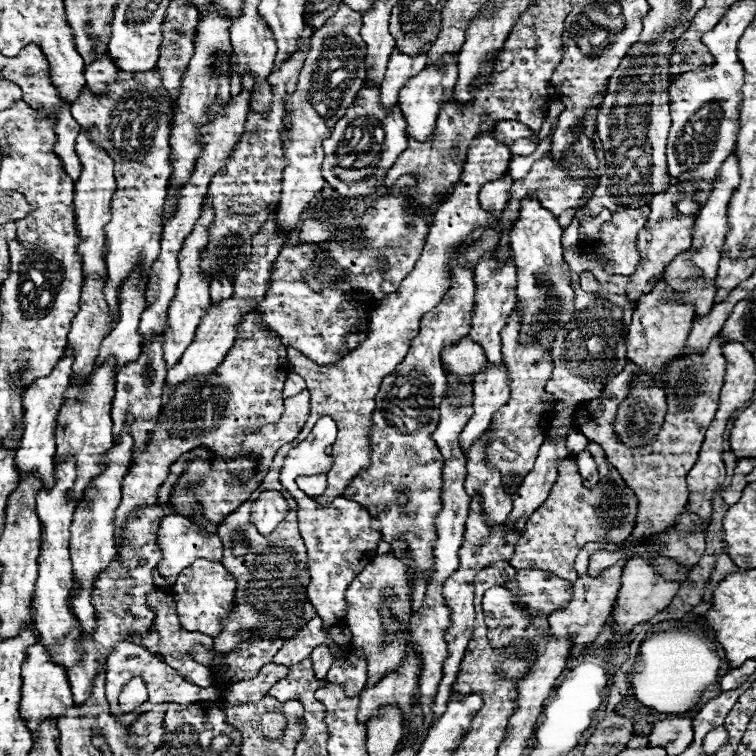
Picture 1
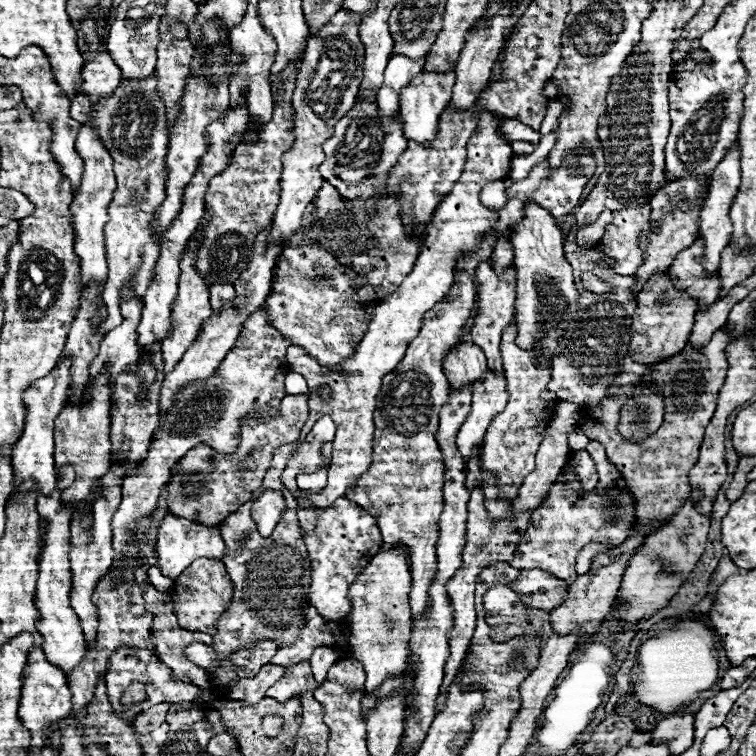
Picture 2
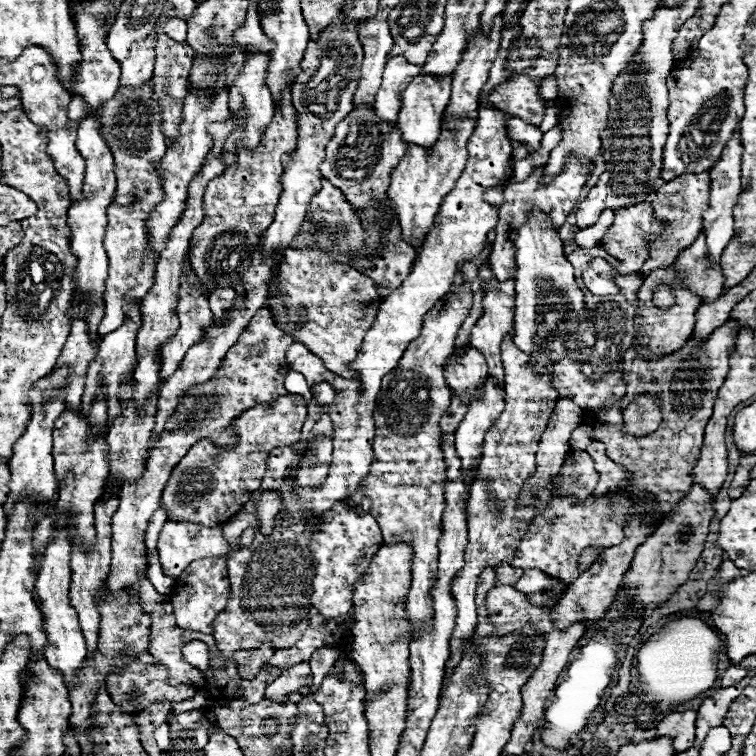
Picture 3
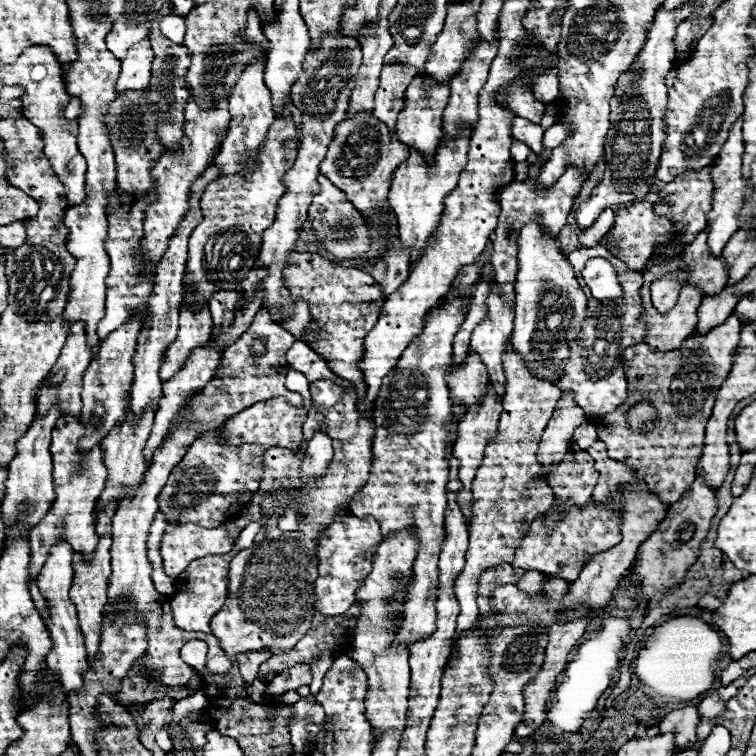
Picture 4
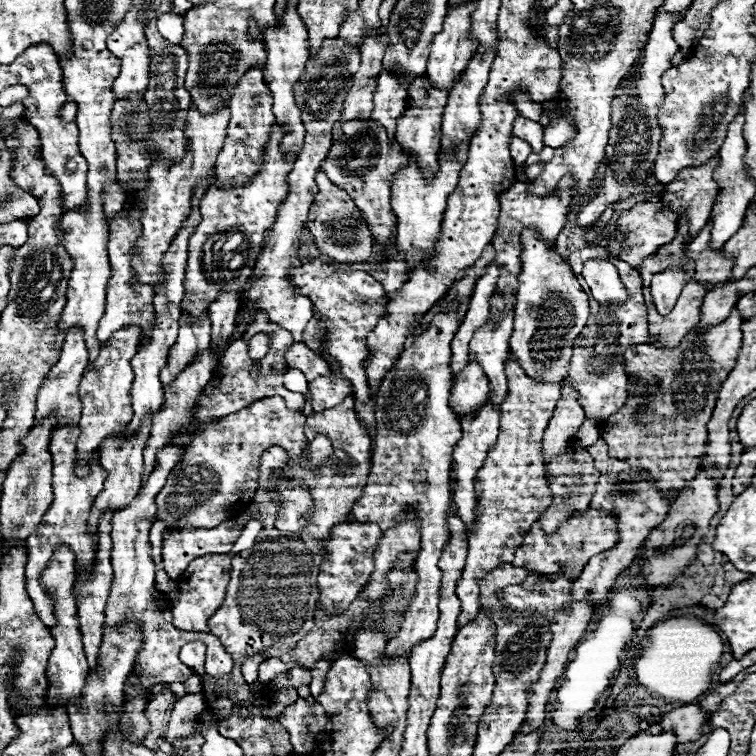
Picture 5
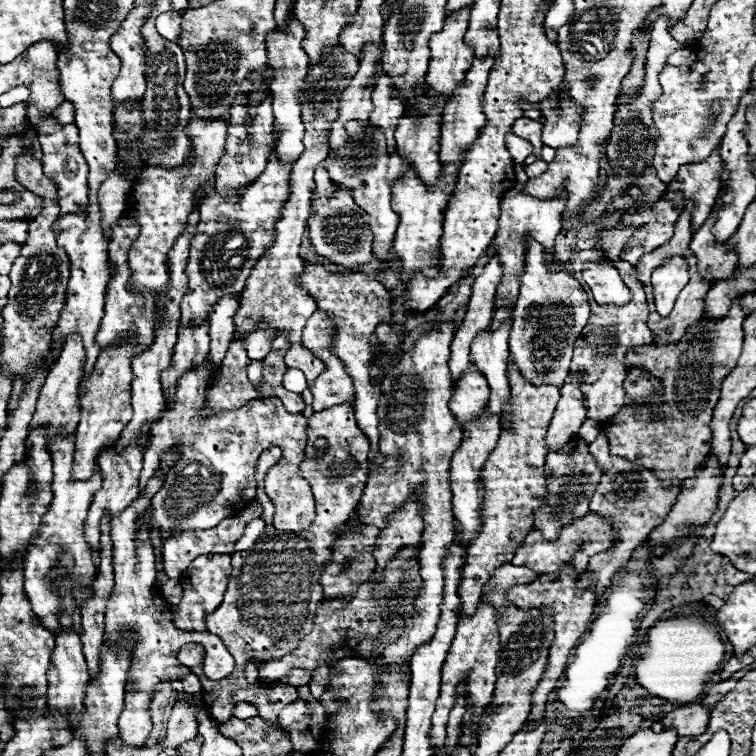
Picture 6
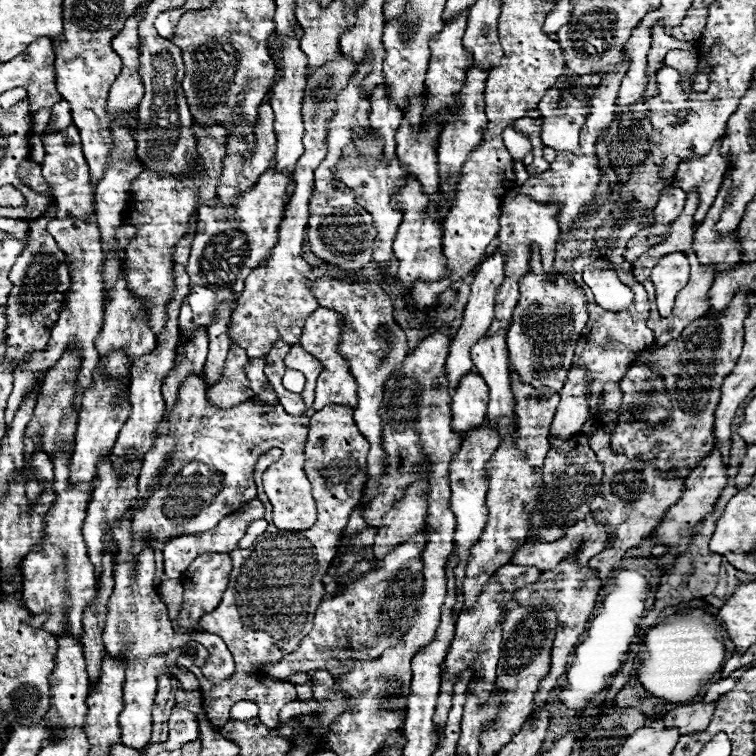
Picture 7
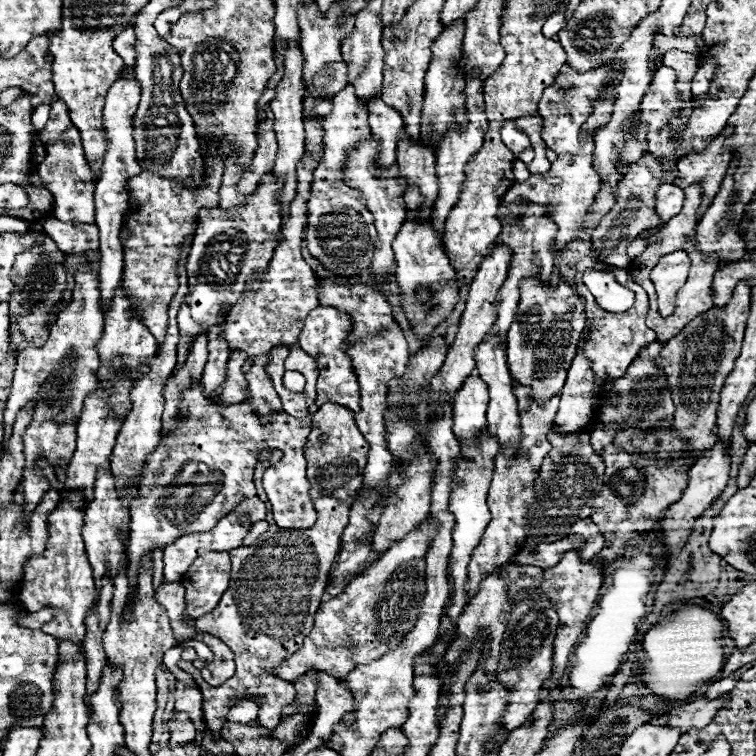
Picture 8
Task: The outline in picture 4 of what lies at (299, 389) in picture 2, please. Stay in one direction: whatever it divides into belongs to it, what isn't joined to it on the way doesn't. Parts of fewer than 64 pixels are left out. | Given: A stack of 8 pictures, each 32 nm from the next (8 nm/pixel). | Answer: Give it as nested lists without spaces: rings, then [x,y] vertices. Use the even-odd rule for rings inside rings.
[[[290,370],[290,372],[286,374],[286,388],[288,388],[290,392],[298,392],[298,394],[302,394],[302,398],[304,398],[304,406],[310,408],[312,398],[309,383],[308,380],[304,378],[304,374],[300,374],[300,372],[296,372],[296,370]]]

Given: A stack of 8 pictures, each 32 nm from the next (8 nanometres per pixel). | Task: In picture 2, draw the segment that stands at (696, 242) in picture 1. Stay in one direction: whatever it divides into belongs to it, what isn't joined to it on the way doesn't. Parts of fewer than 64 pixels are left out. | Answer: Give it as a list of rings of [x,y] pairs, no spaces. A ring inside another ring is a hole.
[[[734,142],[730,152],[724,156],[724,160],[720,162],[720,166],[716,168],[716,172],[712,176],[708,200],[700,212],[700,230],[696,234],[696,240],[704,240],[704,256],[698,256],[696,260],[700,260],[700,264],[704,264],[706,272],[718,270],[720,252],[728,244],[728,236],[732,232],[732,222],[730,222],[728,214],[730,214],[730,204],[738,192],[738,186],[740,186],[740,150],[738,150],[738,144]]]

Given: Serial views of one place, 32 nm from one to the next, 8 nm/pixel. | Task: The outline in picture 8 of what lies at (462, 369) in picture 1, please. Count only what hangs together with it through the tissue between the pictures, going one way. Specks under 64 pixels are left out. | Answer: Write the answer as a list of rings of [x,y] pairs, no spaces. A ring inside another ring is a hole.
[[[472,374],[464,380],[464,388],[454,396],[452,414],[454,414],[454,432],[460,438],[460,444],[470,440],[476,432],[486,426],[486,408],[488,408],[488,386],[480,376]]]

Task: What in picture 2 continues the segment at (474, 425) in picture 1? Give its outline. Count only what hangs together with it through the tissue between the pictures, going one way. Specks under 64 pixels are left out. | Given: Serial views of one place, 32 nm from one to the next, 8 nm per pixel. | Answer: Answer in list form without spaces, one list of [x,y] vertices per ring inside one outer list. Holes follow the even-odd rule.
[[[492,370],[484,372],[480,380],[474,384],[474,396],[472,396],[472,414],[464,422],[464,426],[458,432],[458,450],[468,460],[472,456],[472,450],[476,444],[482,442],[486,428],[490,426],[492,418],[506,406],[508,390],[506,390],[506,376],[496,374]]]

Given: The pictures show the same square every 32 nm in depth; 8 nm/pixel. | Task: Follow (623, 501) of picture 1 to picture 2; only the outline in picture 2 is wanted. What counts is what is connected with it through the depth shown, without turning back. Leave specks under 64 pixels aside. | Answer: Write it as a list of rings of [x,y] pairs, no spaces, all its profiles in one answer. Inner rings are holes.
[[[564,464],[556,484],[550,488],[546,502],[532,512],[528,530],[520,540],[514,560],[514,568],[540,568],[554,574],[556,578],[572,584],[576,580],[574,560],[582,546],[590,542],[600,544],[622,544],[628,538],[628,532],[636,520],[636,498],[626,486],[612,486],[604,490],[580,492],[580,480],[572,476],[572,466]]]

